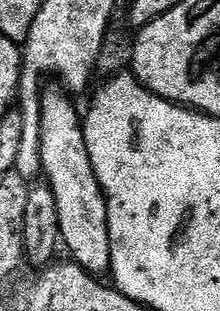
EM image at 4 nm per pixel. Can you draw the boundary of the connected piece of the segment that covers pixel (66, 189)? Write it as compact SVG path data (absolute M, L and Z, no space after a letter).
M45 88L40 94L40 126L42 127L42 177L48 186L54 191L54 199L58 203L58 223L60 224L60 239L65 250L72 252L72 257L77 266L93 275L104 275L112 268L112 260L110 259L110 231L108 230L108 200L104 197L104 189L98 183L98 175L94 175L94 167L90 163L90 151L86 151L86 135L82 128L81 110L76 110L76 105L71 101L69 94L63 88L56 89Z

